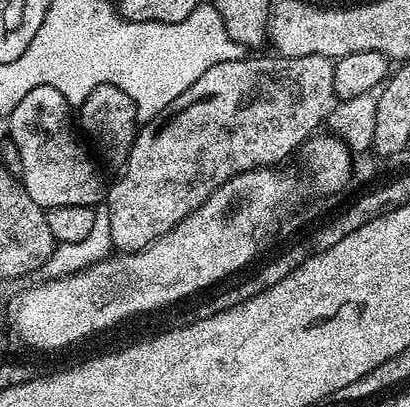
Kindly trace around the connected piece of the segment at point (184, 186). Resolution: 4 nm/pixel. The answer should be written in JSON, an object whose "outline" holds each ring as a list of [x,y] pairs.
{"outline":[[[278,54],[271,56],[259,56],[256,60],[244,58],[242,60],[230,60],[229,62],[217,62],[217,66],[209,66],[185,94],[178,96],[173,103],[168,106],[166,112],[155,117],[154,120],[148,120],[135,133],[135,141],[127,155],[126,164],[122,165],[119,177],[111,184],[111,189],[106,189],[105,204],[107,200],[107,215],[105,215],[106,224],[111,231],[112,245],[120,253],[126,254],[141,250],[146,244],[150,244],[158,236],[164,236],[170,232],[180,220],[191,215],[196,208],[200,208],[203,203],[216,192],[219,187],[229,178],[237,174],[247,172],[251,168],[269,168],[279,166],[286,156],[295,153],[306,143],[307,139],[316,133],[318,124],[322,125],[326,121],[329,111],[333,107],[333,101],[336,99],[333,90],[333,70],[335,65],[329,57],[319,57],[317,54],[309,54],[308,57],[285,57]]]}

